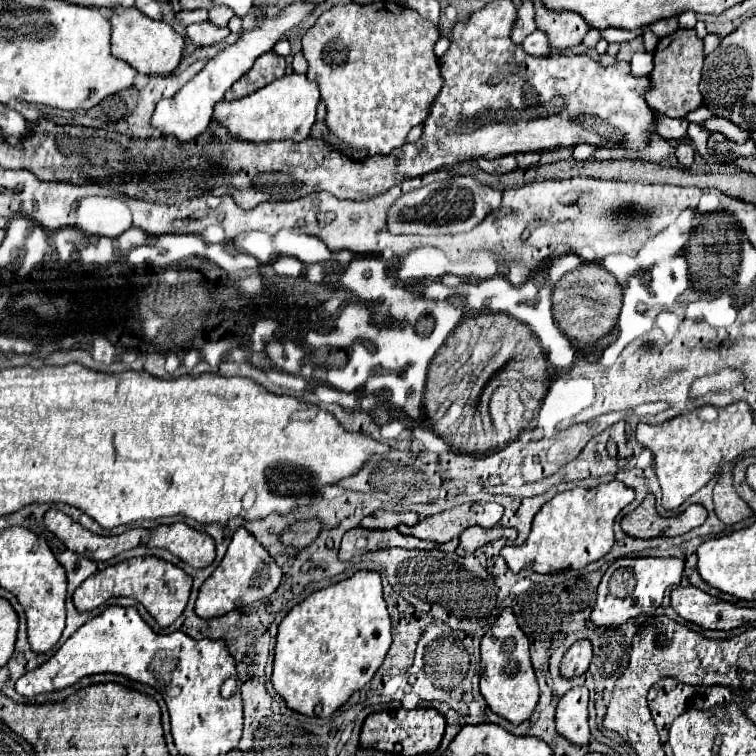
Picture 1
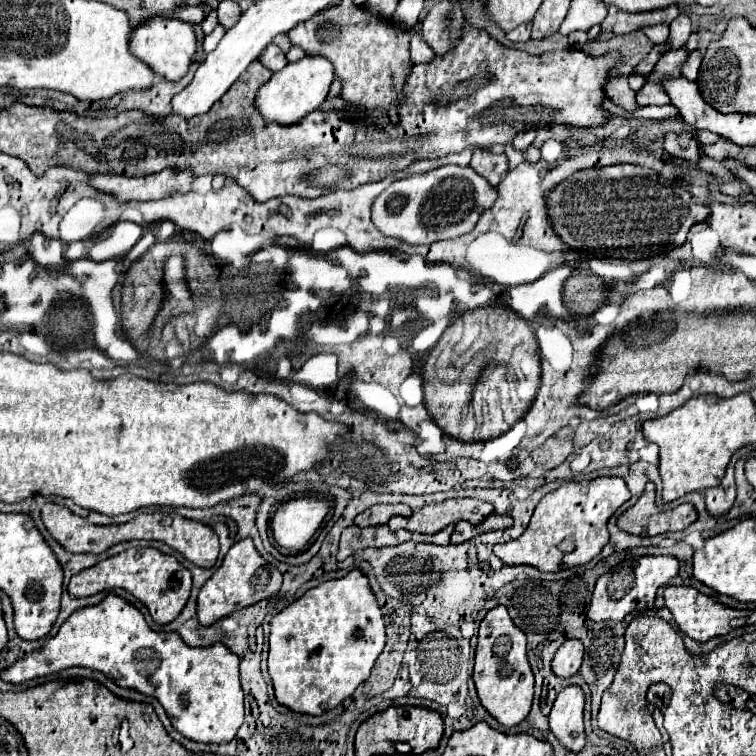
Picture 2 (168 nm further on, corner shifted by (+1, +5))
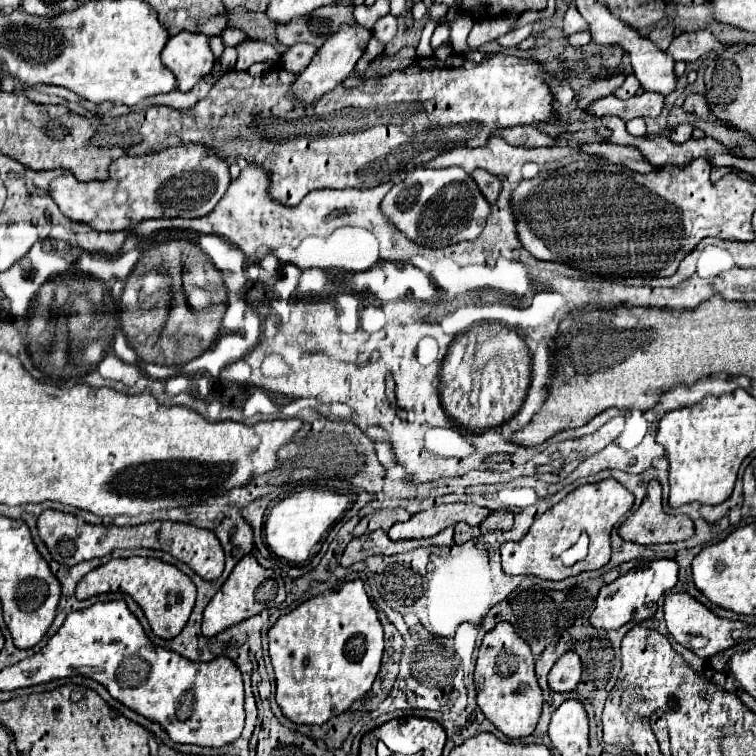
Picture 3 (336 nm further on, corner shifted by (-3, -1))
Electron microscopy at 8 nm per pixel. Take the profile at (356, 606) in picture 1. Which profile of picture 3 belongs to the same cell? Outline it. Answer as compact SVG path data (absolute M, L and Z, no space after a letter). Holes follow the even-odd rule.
M360 579L348 581L336 591L324 591L280 617L268 631L268 641L270 661L276 673L276 703L280 705L282 713L298 725L322 725L328 719L344 713L356 699L366 695L378 675L384 651L382 623Z

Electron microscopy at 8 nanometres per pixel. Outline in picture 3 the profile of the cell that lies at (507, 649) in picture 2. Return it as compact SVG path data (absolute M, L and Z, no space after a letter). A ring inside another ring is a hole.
M498 623L490 633L484 635L476 661L474 685L478 707L486 719L508 739L528 737L536 729L542 711L542 691L534 675L534 659L530 647L514 633L512 625Z

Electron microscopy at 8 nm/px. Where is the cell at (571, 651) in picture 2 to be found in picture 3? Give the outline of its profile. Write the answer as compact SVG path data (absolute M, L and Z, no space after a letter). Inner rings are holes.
M564 653L552 667L548 675L548 685L556 693L566 693L574 691L576 685L580 683L580 673L582 673L582 663L576 653Z

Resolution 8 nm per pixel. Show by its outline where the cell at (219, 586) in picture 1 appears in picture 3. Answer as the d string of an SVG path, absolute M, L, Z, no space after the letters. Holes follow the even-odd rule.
M246 555L230 573L226 583L220 587L220 591L212 597L212 601L204 609L204 621L202 621L202 635L214 637L220 631L238 625L240 621L246 621L254 615L258 615L264 609L276 607L286 599L284 581L280 575L276 575L270 569L264 569L254 557Z

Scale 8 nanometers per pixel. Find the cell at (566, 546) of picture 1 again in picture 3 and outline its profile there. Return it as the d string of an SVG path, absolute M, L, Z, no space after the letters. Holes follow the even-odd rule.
M604 479L600 483L580 485L578 489L568 493L558 505L542 513L536 519L536 523L530 527L528 535L524 535L516 543L504 543L500 547L502 569L508 575L528 573L528 575L536 575L540 579L552 579L552 581L560 581L560 579L578 575L582 571L600 569L610 561L610 531L630 511L632 505L634 505L634 495L616 479ZM580 531L586 531L590 537L588 557L572 567L566 567L558 557L564 549L568 549L572 543L578 541Z

